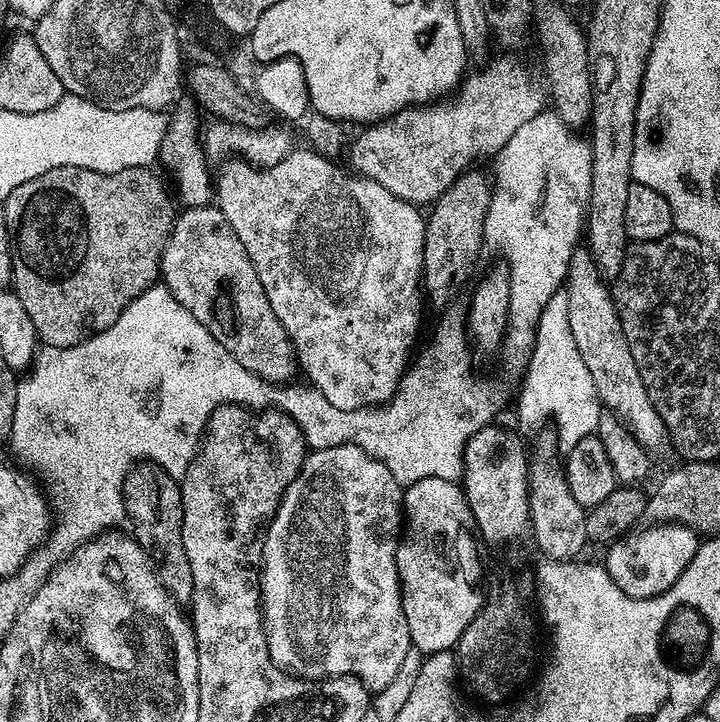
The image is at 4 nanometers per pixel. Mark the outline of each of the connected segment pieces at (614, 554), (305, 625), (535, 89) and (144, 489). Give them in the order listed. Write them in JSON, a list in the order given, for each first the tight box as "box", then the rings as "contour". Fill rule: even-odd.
[{"box":[602,523,701,598],"contour":[[[653,523],[648,527],[652,528],[641,527],[615,541],[607,549],[608,557],[603,557],[602,560],[610,578],[614,578],[618,590],[634,598],[660,596],[666,590],[670,590],[670,586],[678,582],[682,570],[690,566],[694,554],[701,546],[697,531],[685,524]]]},{"box":[260,444,412,694],"contour":[[[339,444],[329,448],[309,451],[304,457],[304,465],[299,474],[290,482],[280,499],[280,505],[269,520],[262,536],[262,559],[260,569],[260,612],[264,616],[264,638],[270,658],[281,670],[290,676],[300,676],[304,680],[326,680],[329,676],[355,676],[356,681],[369,693],[375,694],[386,690],[390,682],[401,675],[400,667],[404,664],[412,648],[410,630],[406,626],[406,614],[402,610],[400,579],[396,565],[396,551],[402,539],[402,486],[390,474],[390,470],[378,458],[366,454],[353,444]]]},{"box":[346,54,546,206],"contour":[[[504,54],[497,60],[489,59],[481,72],[469,71],[458,87],[447,98],[437,99],[419,106],[404,108],[385,120],[367,125],[356,141],[346,148],[347,167],[365,180],[373,180],[398,198],[417,206],[431,206],[462,173],[469,171],[479,156],[495,157],[510,142],[518,126],[530,122],[538,113],[545,111],[546,96],[540,93],[540,84],[532,80],[532,72],[524,68],[516,54]]]},{"box":[122,463,194,602],"contour":[[[137,463],[124,479],[122,508],[126,520],[132,523],[131,535],[148,553],[148,559],[156,570],[156,576],[166,591],[177,602],[188,602],[194,590],[194,574],[190,574],[190,558],[186,558],[186,546],[182,546],[182,494],[177,481],[157,464]]]}]

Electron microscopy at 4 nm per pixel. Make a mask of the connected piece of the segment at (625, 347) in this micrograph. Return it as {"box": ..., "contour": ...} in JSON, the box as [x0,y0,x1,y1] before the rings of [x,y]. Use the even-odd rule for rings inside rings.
{"box":[566,246,670,454],"contour":[[[577,246],[572,249],[566,295],[570,334],[578,345],[578,354],[582,354],[582,362],[586,362],[586,370],[590,370],[590,378],[594,380],[594,390],[601,405],[611,415],[622,420],[633,438],[647,448],[649,453],[656,454],[659,448],[667,449],[670,444],[668,431],[646,394],[646,386],[642,386],[642,374],[638,374],[634,354],[630,354],[630,346],[622,334],[622,322],[618,322],[612,289],[600,275],[587,247]]]}

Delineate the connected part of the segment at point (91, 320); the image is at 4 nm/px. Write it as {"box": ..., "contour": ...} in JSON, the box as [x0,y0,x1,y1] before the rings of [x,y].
{"box":[2,166,174,348],"contour":[[[62,166],[54,170],[46,170],[46,174],[38,178],[30,178],[30,182],[22,182],[22,186],[15,188],[9,196],[3,197],[2,207],[6,210],[6,230],[10,234],[10,246],[12,247],[10,288],[16,293],[18,302],[22,302],[26,314],[30,314],[30,322],[34,322],[37,341],[43,347],[69,348],[82,343],[83,340],[89,340],[97,332],[114,326],[114,322],[118,322],[118,314],[122,314],[122,310],[126,310],[126,306],[130,306],[130,302],[134,302],[138,294],[142,294],[149,286],[157,283],[162,250],[166,246],[168,235],[172,233],[174,211],[172,212],[172,200],[168,197],[163,182],[152,171],[151,167],[146,167],[117,172],[99,172],[78,166]]]}

